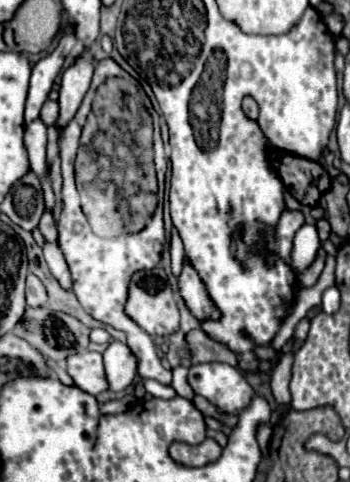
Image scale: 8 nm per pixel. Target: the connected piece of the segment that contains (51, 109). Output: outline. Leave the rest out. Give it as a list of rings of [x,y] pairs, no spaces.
[[[47,100],[41,110],[41,120],[45,122],[45,126],[53,126],[57,118],[59,118],[59,104],[53,100]]]

